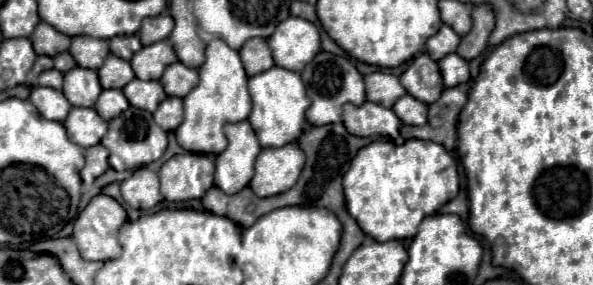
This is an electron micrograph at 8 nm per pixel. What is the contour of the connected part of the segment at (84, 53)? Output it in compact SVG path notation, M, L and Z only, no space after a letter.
M74 36L72 38L72 46L70 46L70 54L76 60L76 64L80 68L90 68L90 70L98 70L104 62L104 58L108 56L108 42L100 40L100 38L90 38L90 36Z

